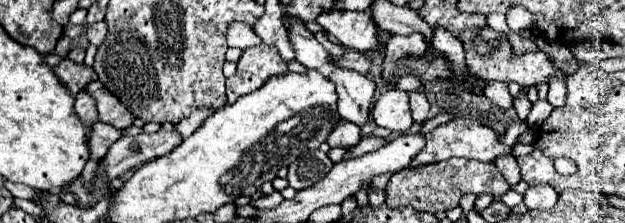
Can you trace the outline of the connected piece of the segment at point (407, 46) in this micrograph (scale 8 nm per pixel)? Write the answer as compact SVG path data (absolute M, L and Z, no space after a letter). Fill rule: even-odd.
M392 33L390 39L386 41L386 47L384 47L386 63L384 63L382 77L392 83L394 77L396 77L396 71L398 71L400 57L422 55L422 53L426 53L426 49L428 49L428 45L426 45L424 37L418 35L418 33L410 33L410 35L396 35L396 33Z

